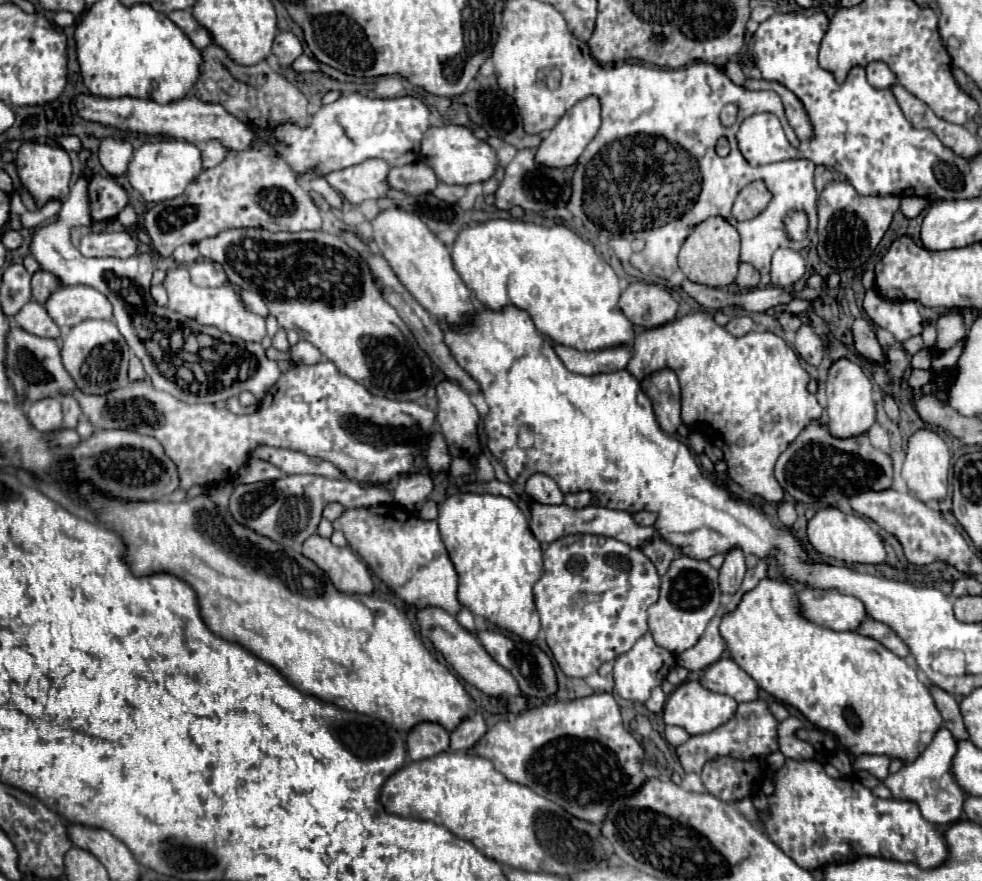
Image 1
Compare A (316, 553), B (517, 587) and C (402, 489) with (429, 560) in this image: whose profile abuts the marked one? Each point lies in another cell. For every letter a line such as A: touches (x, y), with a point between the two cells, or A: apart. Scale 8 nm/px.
A: touches (360, 558)
B: touches (451, 561)
C: touches (401, 507)

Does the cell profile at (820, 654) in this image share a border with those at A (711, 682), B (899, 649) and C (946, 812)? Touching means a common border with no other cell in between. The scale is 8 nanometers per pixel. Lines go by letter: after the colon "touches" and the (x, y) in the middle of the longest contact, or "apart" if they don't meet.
A: touches (744, 671)
B: touches (882, 644)
C: touches (925, 746)

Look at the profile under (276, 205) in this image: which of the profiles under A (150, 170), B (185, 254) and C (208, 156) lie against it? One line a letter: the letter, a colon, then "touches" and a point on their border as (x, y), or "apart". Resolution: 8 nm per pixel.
A: touches (178, 195)
B: touches (180, 245)
C: touches (219, 162)

